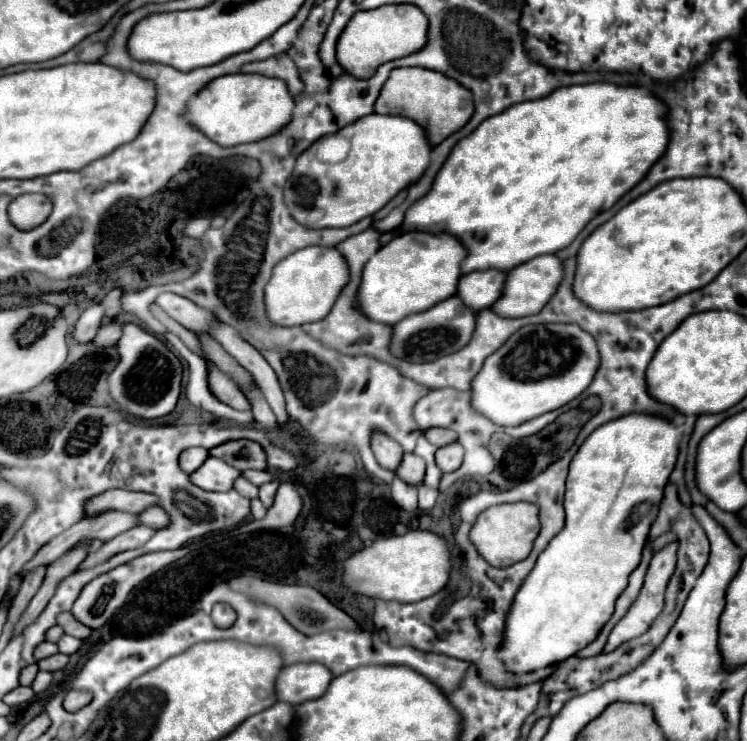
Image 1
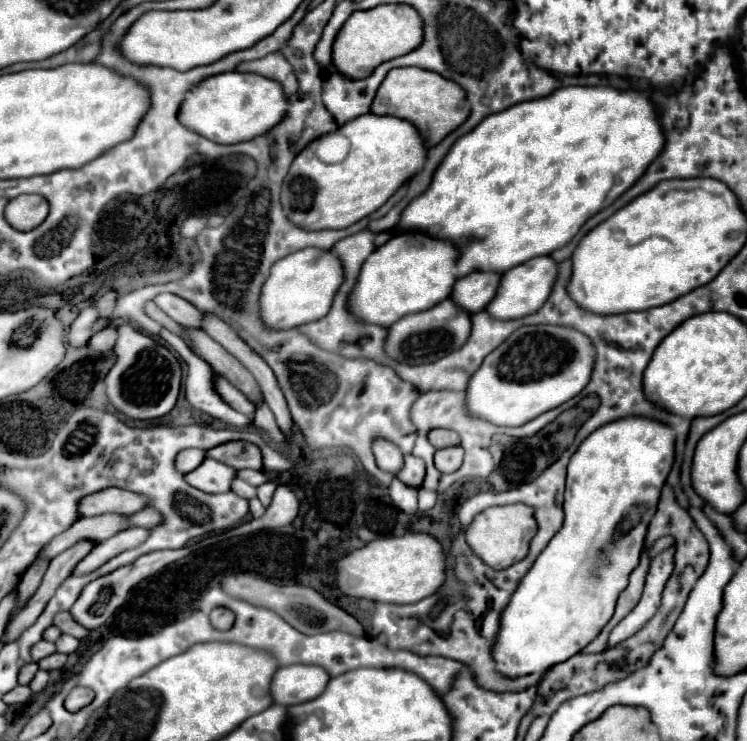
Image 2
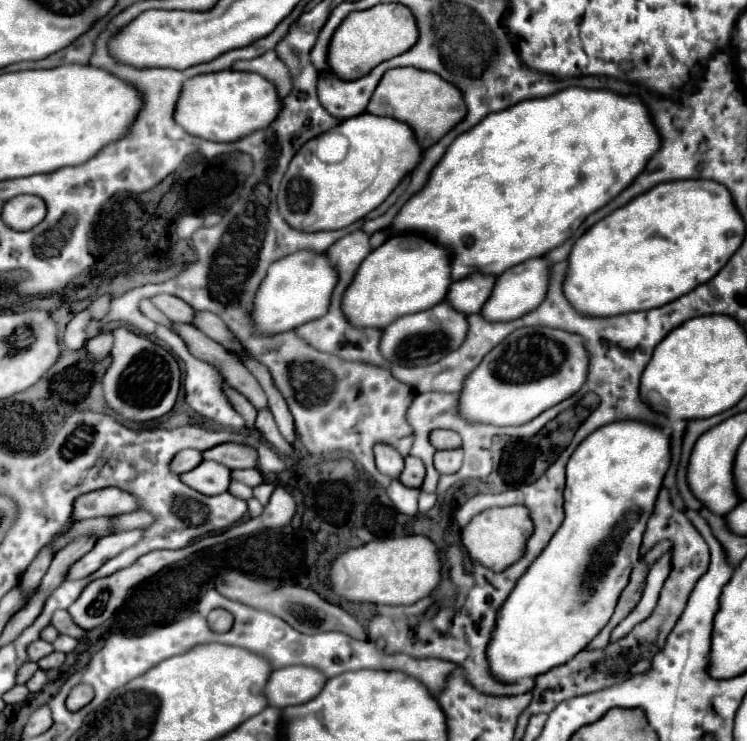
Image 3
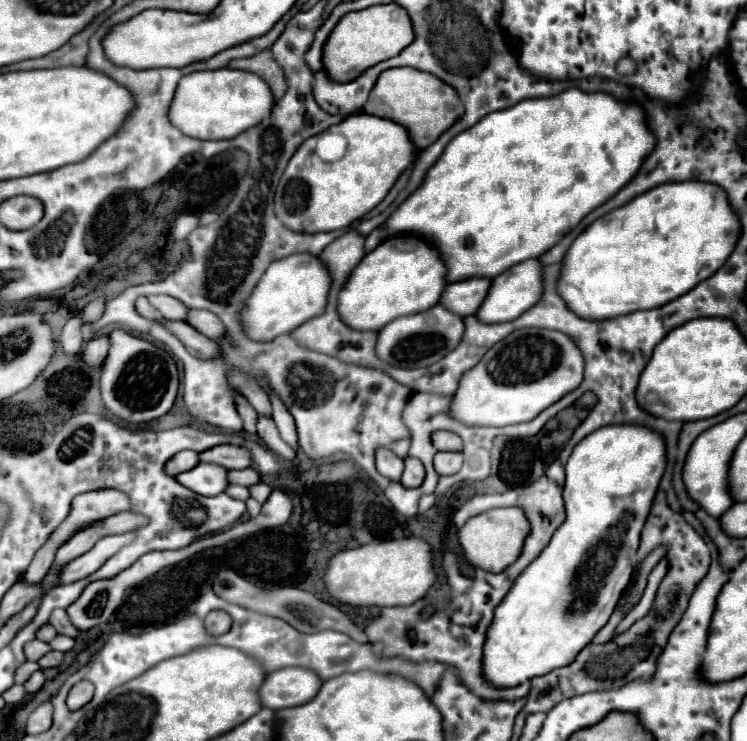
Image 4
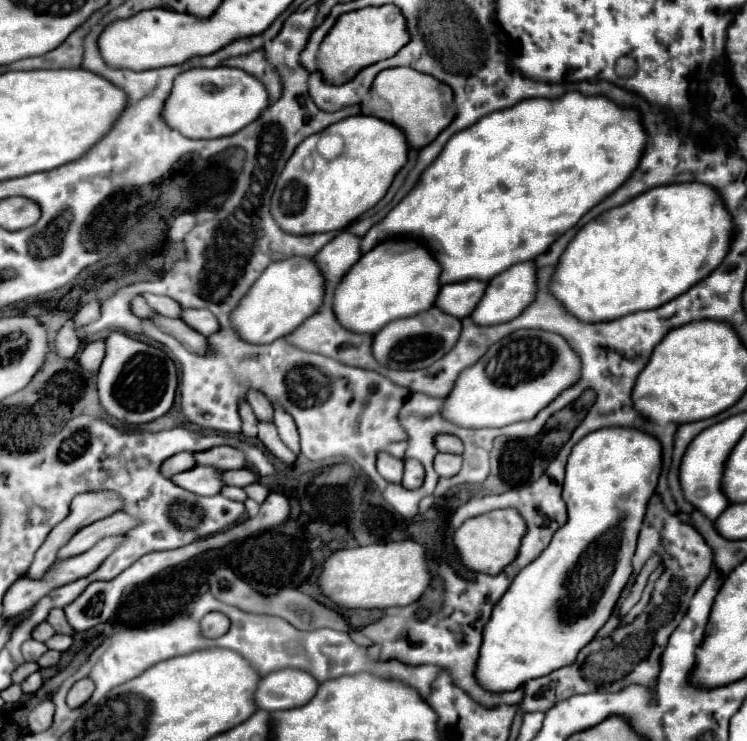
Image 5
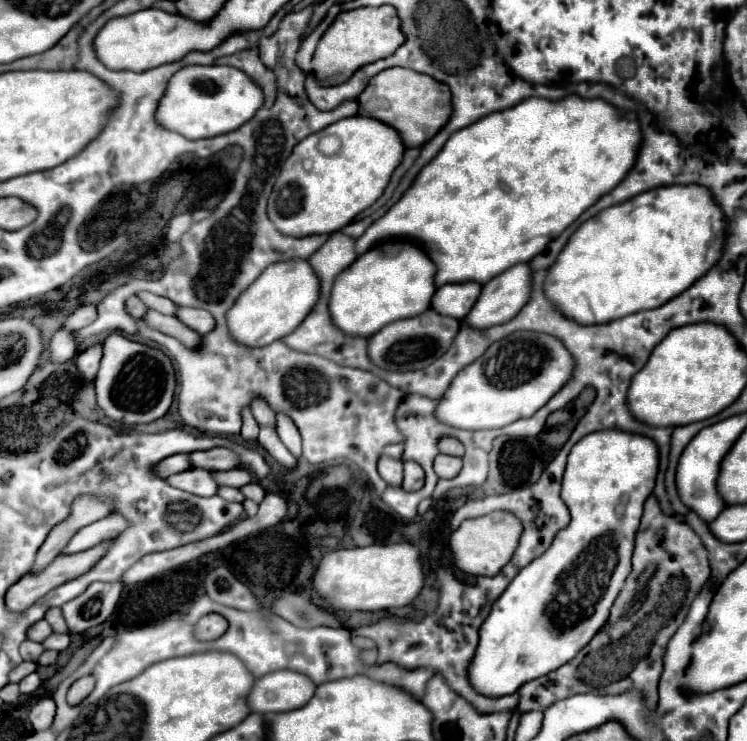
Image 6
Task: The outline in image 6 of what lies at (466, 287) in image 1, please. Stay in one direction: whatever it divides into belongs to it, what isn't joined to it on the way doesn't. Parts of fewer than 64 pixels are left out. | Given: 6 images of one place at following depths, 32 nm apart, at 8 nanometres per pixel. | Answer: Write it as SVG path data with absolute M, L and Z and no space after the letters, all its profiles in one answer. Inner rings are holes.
M478 282L444 284L436 290L432 306L436 308L436 312L444 312L444 316L456 316L458 320L462 320L476 304L480 292L482 284Z

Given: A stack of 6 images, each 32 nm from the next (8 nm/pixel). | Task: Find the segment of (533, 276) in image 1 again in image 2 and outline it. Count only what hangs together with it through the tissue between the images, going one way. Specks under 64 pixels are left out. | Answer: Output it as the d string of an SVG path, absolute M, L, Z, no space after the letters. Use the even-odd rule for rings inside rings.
M538 256L532 258L512 270L508 270L502 278L502 284L498 288L496 298L488 304L488 314L496 316L500 320L510 320L510 318L522 318L528 316L532 312L536 312L536 308L542 308L542 304L548 300L552 286L558 278L558 262L552 256Z

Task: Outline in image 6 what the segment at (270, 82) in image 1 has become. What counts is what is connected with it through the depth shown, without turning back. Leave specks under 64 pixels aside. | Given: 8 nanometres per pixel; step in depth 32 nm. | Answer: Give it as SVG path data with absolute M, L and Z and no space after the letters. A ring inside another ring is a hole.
M186 66L176 72L168 84L164 100L160 100L160 124L164 128L172 128L172 132L180 132L186 138L214 138L220 134L234 132L242 124L246 124L264 104L262 88L246 76L242 70L230 66Z

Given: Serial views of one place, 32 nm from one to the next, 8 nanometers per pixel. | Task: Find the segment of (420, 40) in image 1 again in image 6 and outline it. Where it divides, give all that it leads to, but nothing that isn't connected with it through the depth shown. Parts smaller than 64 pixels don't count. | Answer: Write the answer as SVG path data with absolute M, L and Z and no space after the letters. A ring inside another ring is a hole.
M378 6L378 8L356 8L350 12L342 12L334 24L322 36L316 56L312 60L314 74L320 84L334 86L342 84L352 76L358 68L372 64L376 60L392 56L402 44L406 36L400 30L400 18L396 16L394 6Z

